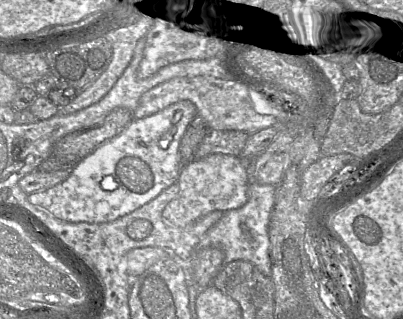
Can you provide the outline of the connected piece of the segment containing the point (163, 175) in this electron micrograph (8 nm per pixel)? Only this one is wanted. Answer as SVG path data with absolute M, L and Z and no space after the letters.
M179 101L156 114L133 119L120 134L74 165L66 180L44 191L28 194L28 201L46 208L57 218L68 222L106 223L133 212L177 182L182 169L181 139L196 116L197 110L193 103Z

